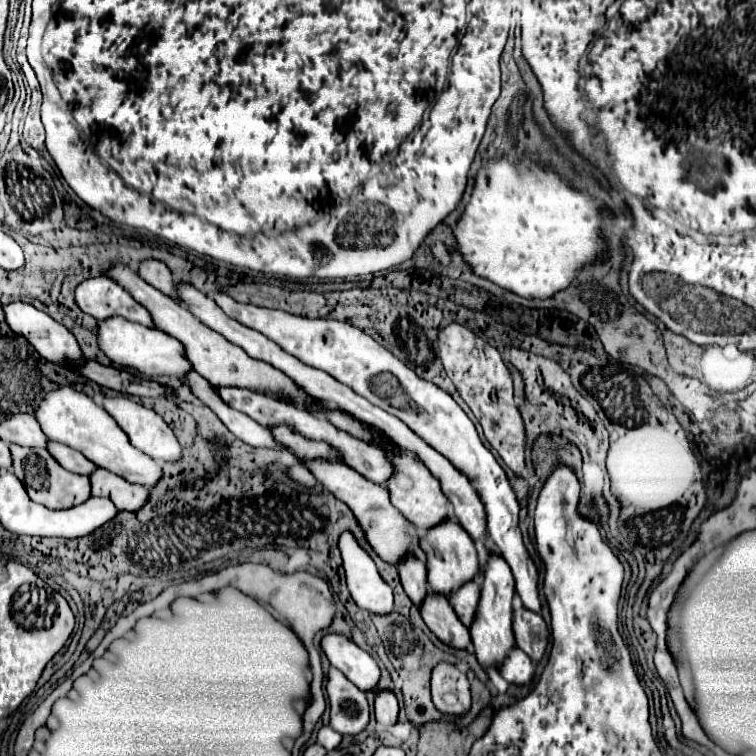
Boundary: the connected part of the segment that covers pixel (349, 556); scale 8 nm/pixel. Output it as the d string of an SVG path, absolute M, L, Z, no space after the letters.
M350 532L340 536L340 552L346 570L346 584L352 600L366 612L386 616L392 614L392 588L380 578L376 564L364 552Z

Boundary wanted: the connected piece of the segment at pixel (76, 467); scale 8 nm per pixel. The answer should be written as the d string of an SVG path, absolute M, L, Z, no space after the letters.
M48 440L48 446L46 450L50 452L50 456L66 470L70 472L76 472L76 474L84 474L88 476L96 466L84 458L84 454L80 454L78 450L72 450L60 442L54 442L54 440Z

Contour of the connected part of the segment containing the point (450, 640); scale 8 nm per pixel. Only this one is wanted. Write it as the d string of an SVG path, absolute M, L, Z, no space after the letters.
M426 596L420 612L430 632L446 646L458 650L466 650L470 646L472 640L468 628L458 620L456 612L448 604L448 600L444 600L444 596Z

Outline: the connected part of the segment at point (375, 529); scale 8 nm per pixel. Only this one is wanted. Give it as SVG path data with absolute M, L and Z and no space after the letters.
M314 460L308 464L308 470L316 476L316 480L320 482L320 486L328 488L338 500L342 500L352 512L354 518L358 522L358 526L362 528L366 542L372 546L372 550L390 566L398 568L398 564L410 556L420 556L420 534L418 530L404 518L404 514L400 514L400 510L396 510L390 502L390 494L384 486L378 486L374 482L368 482L362 474L358 474L356 470L350 470L344 464L330 464L330 462L322 462L322 460Z

